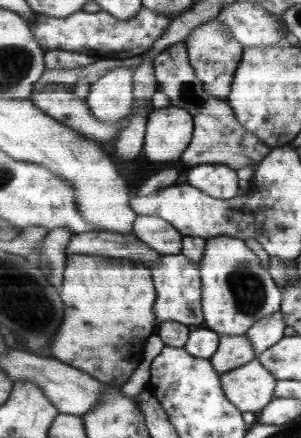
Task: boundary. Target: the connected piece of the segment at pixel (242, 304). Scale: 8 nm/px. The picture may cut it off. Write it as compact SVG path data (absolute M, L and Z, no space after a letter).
M218 235L205 240L203 258L197 261L201 279L203 326L219 335L247 335L255 323L281 309L283 293L261 267L257 255L241 239Z

